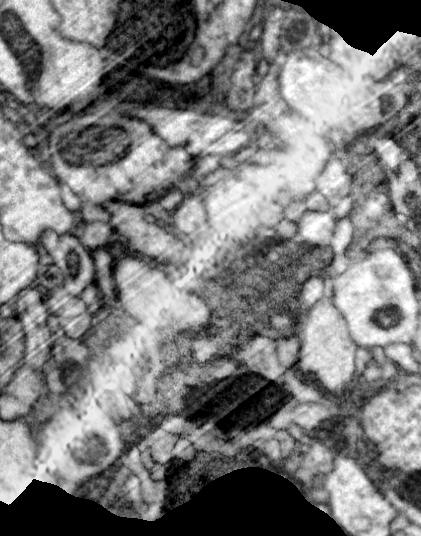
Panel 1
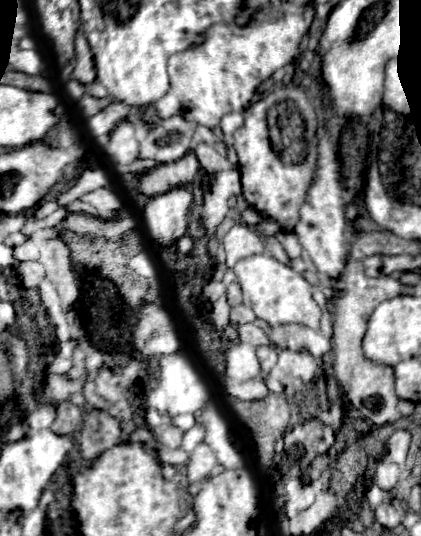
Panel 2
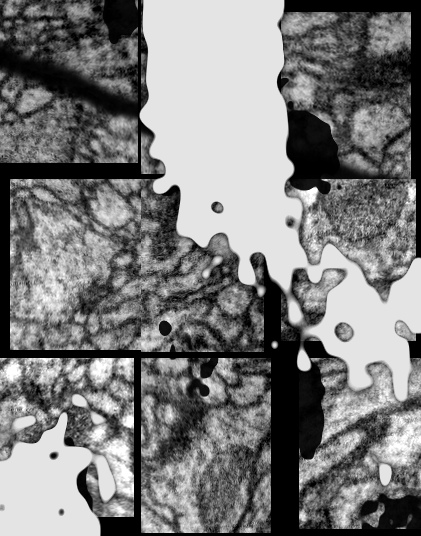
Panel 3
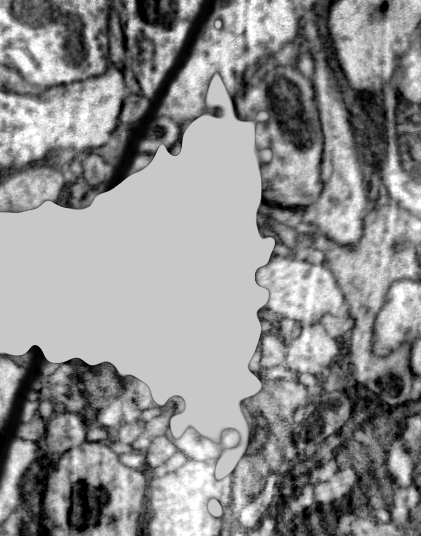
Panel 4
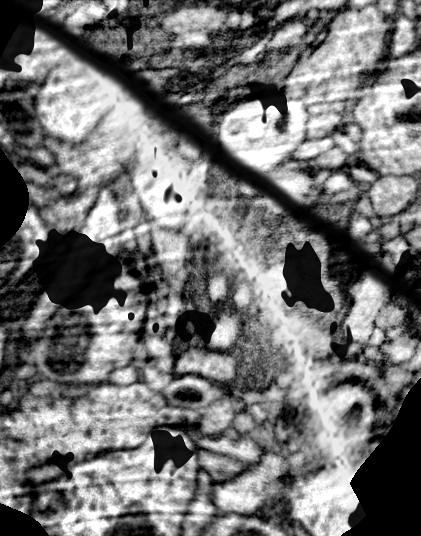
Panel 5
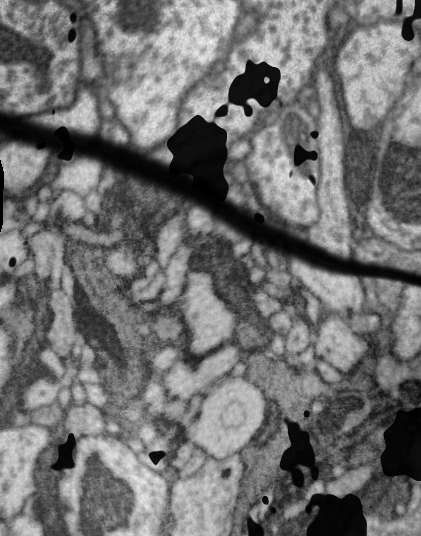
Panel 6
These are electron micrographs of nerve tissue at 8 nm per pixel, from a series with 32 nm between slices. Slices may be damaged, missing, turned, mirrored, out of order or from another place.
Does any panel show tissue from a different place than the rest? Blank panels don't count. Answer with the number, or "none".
3

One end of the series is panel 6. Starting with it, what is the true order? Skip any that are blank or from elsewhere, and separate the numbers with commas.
6, 4, 5, 2, 1

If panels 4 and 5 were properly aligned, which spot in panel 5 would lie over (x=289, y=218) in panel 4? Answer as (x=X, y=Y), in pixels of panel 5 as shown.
(x=134, y=263)

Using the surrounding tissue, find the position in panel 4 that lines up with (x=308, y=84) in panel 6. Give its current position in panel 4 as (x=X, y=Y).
(x=295, y=40)

